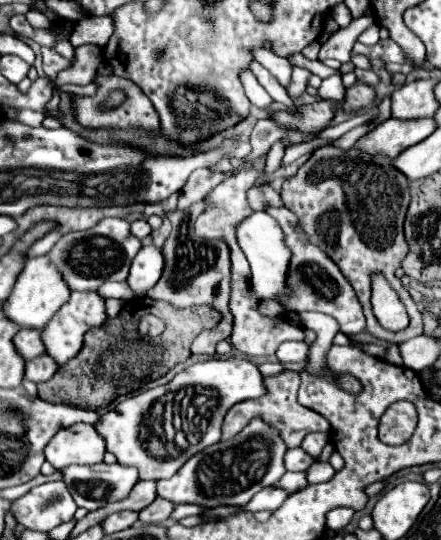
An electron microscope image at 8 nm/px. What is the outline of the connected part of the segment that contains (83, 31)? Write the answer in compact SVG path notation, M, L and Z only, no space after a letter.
M91 16L91 18L81 18L77 22L75 32L71 34L71 44L73 48L79 48L83 44L99 44L105 46L109 36L113 32L113 22L109 16Z

